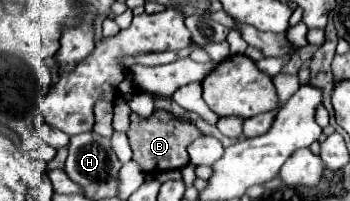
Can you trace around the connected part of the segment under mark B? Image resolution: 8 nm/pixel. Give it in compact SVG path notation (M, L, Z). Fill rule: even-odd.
M154 111L152 117L148 117L148 119L140 119L138 115L132 113L130 119L132 119L132 129L128 131L128 139L130 139L132 153L134 153L132 159L140 165L140 169L144 173L160 173L160 171L168 171L168 169L182 169L184 165L190 163L186 147L196 137L202 135L194 125L180 121L180 119L174 119L166 111Z

